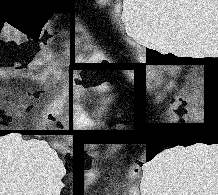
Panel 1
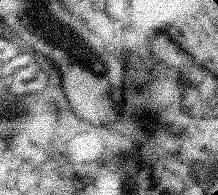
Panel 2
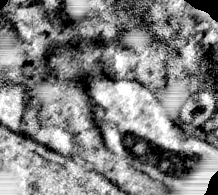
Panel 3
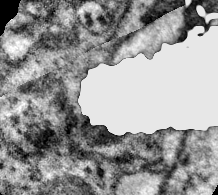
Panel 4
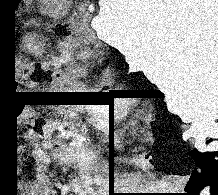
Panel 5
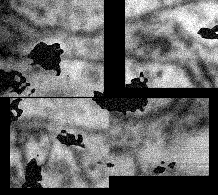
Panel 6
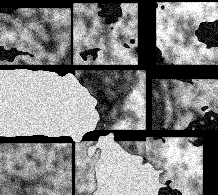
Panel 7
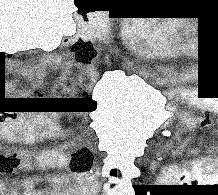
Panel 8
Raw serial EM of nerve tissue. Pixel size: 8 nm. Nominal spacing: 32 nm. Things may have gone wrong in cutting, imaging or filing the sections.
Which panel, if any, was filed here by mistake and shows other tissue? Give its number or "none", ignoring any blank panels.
7

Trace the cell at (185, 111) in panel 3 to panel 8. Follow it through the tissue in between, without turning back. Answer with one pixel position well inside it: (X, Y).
(87, 73)

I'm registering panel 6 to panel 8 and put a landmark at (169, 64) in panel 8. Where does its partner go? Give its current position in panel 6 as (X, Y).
(126, 125)

